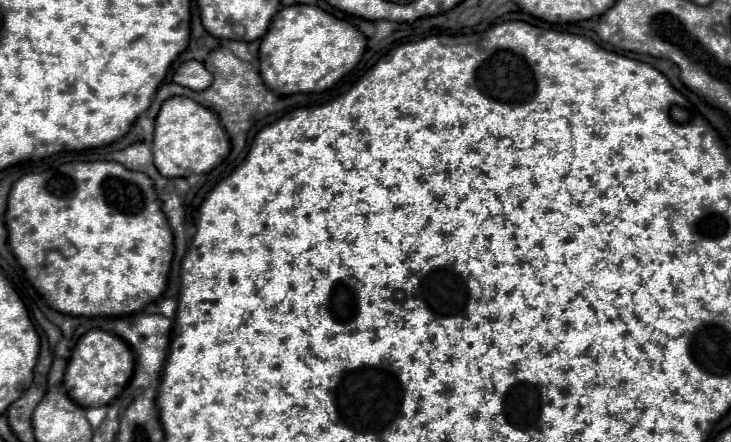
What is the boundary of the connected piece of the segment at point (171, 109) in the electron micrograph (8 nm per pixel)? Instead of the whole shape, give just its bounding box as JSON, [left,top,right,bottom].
[152,97,228,177]

